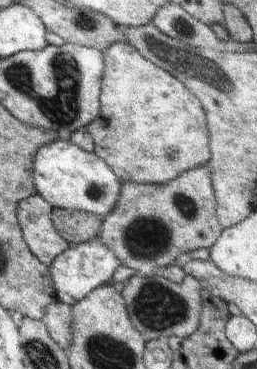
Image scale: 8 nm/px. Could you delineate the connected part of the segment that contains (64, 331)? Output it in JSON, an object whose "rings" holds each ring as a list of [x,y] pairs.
{"rings":[[[56,300],[56,302],[50,304],[47,308],[46,315],[42,321],[46,324],[52,339],[68,353],[73,338],[71,307]]]}

